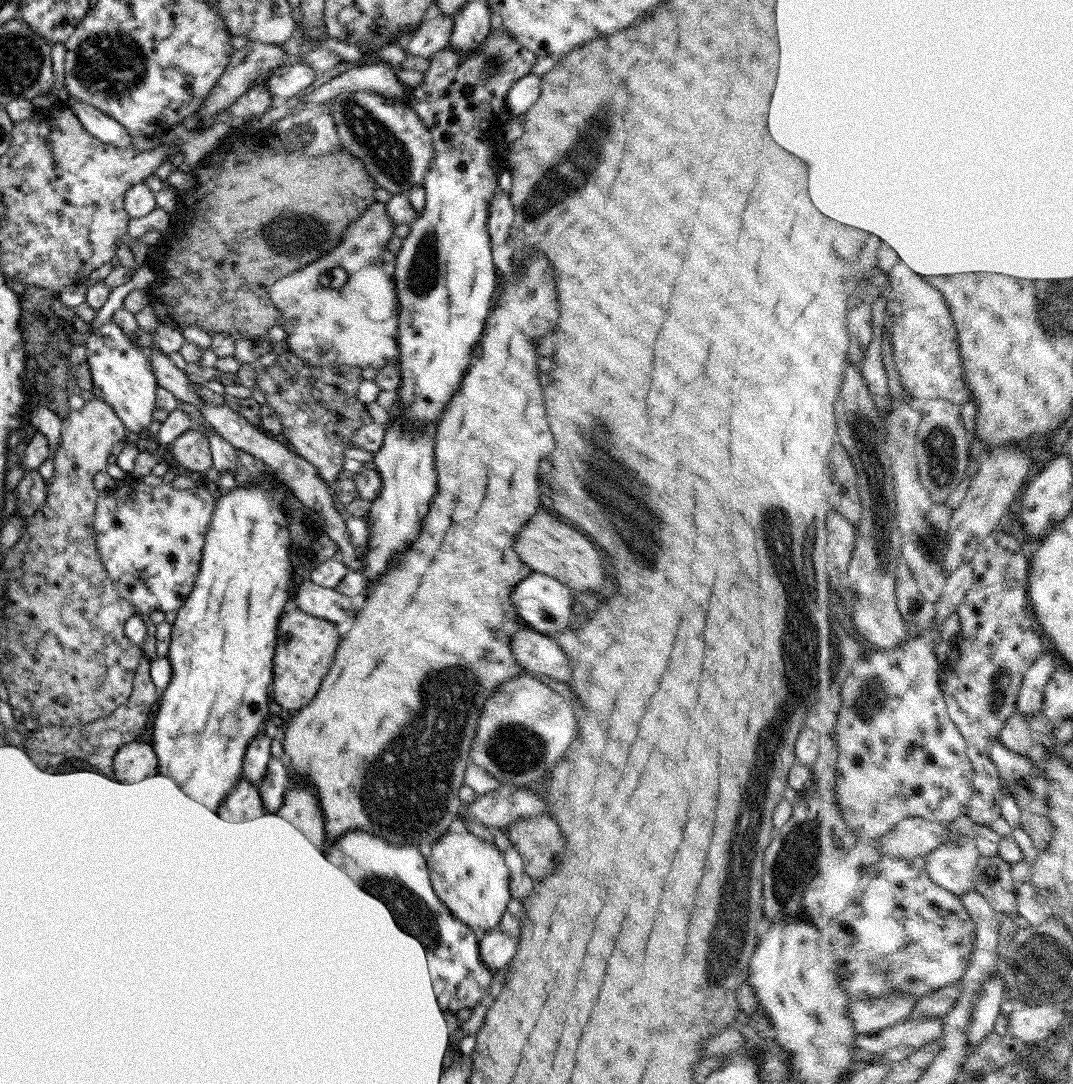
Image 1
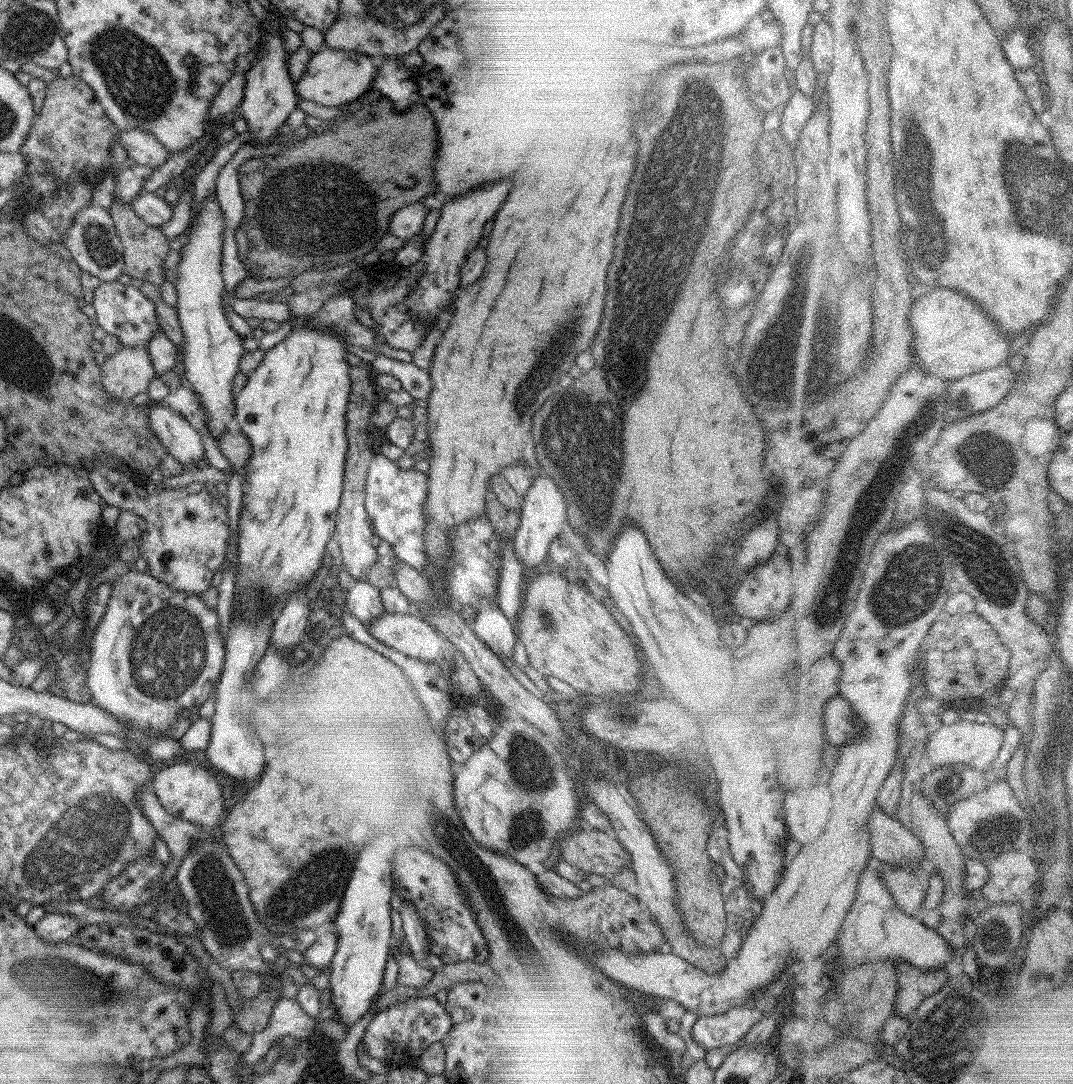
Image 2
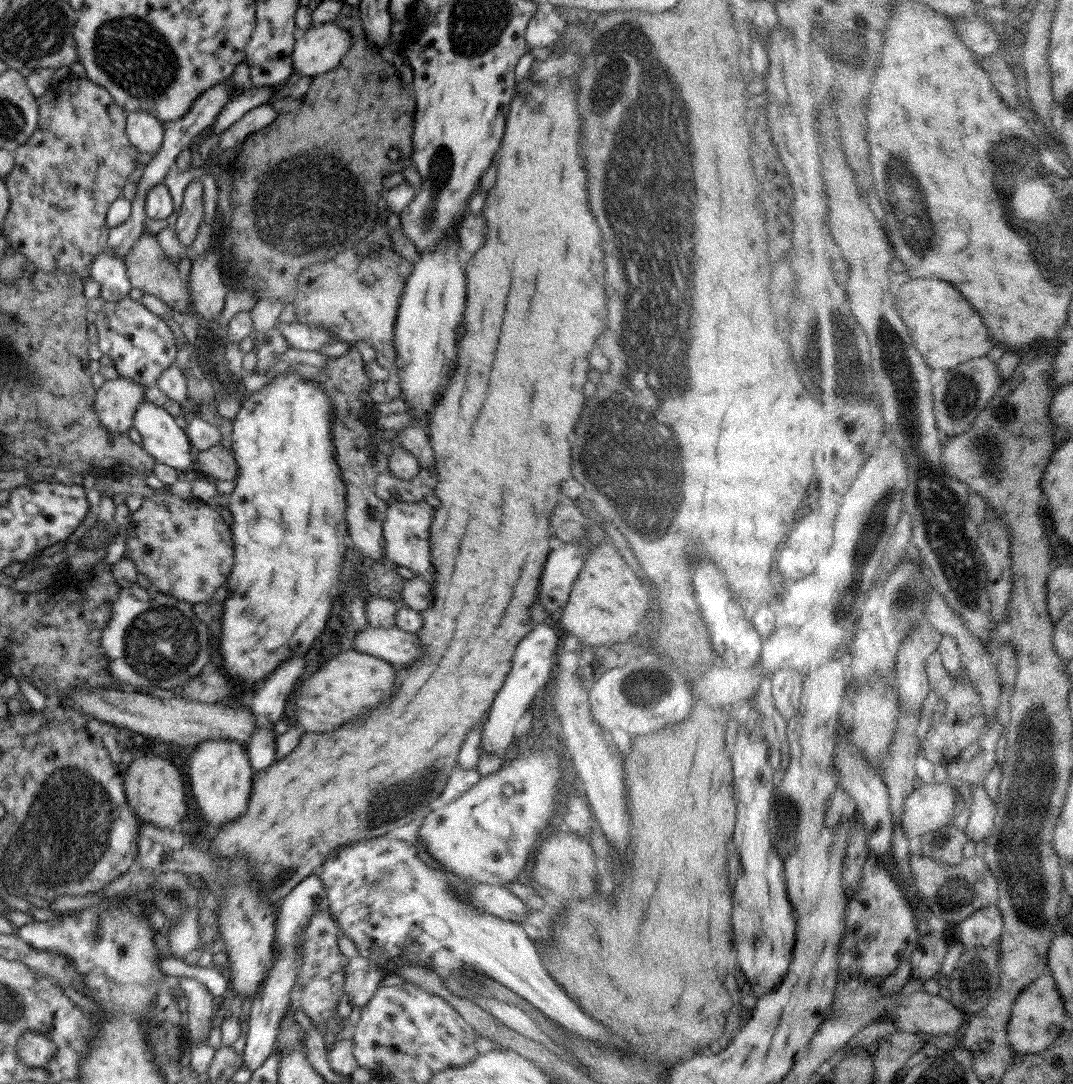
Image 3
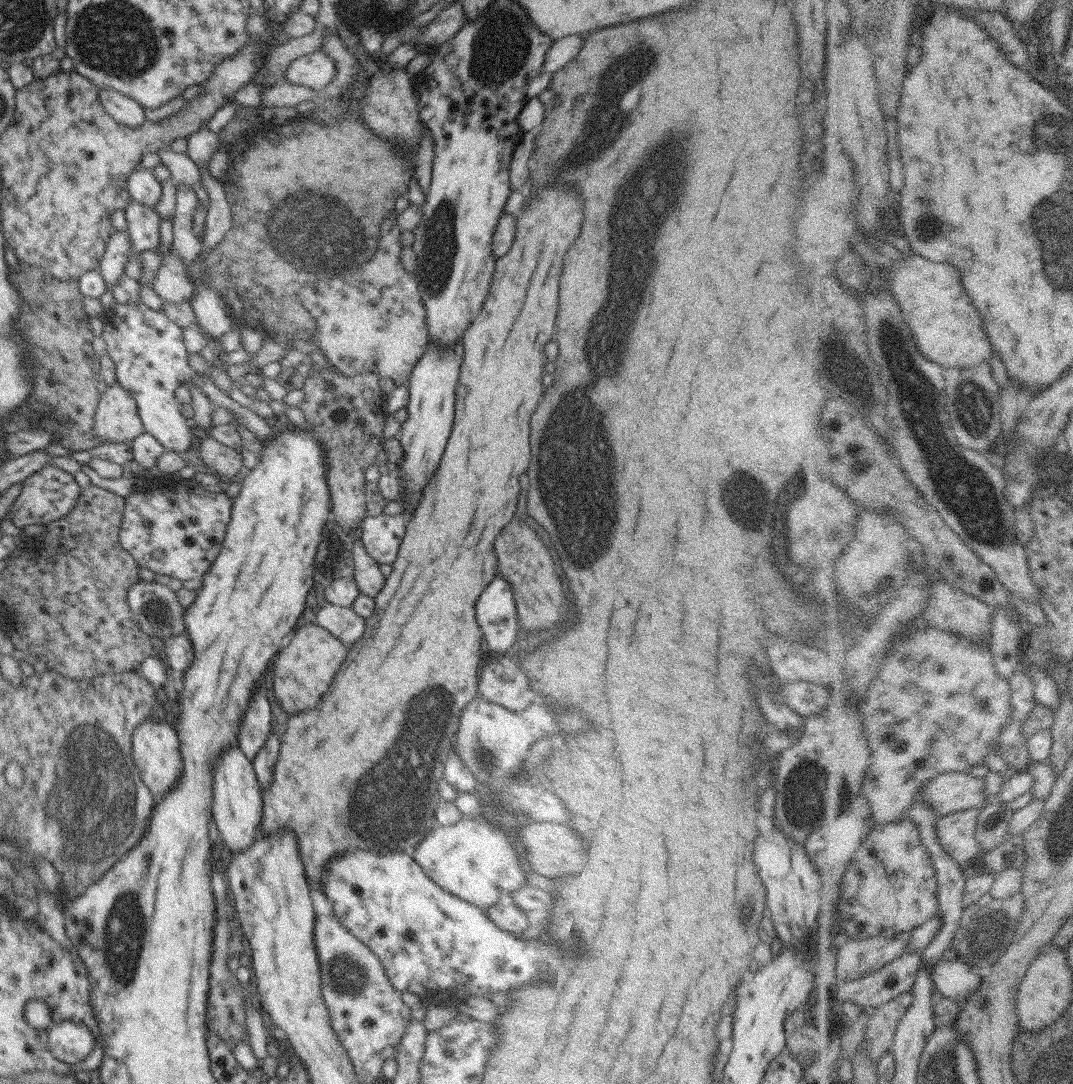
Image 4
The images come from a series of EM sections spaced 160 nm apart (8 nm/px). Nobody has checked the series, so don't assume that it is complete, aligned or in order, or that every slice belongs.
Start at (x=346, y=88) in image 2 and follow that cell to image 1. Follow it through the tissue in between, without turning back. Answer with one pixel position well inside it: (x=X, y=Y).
(x=287, y=82)

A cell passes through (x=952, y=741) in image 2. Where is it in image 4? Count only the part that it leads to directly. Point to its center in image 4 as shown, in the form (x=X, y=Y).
(x=953, y=793)

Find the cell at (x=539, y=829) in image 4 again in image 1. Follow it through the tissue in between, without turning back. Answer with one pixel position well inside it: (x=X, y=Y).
(x=541, y=844)

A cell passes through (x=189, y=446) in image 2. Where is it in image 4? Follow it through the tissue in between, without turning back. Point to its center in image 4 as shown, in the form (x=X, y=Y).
(x=148, y=347)

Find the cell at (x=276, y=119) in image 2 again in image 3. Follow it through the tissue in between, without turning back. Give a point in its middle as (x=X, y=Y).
(x=269, y=56)

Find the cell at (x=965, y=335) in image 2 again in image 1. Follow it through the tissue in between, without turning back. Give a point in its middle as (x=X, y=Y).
(x=925, y=344)

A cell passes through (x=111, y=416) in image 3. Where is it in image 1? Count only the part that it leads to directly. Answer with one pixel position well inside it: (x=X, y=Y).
(x=64, y=653)

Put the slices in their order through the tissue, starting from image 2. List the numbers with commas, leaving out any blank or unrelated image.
2, 3, 4, 1

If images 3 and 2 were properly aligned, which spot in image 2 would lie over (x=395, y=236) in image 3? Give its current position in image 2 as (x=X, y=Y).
(x=398, y=251)

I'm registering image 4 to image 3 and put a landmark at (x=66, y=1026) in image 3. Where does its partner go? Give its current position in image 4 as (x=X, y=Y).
(x=100, y=1017)

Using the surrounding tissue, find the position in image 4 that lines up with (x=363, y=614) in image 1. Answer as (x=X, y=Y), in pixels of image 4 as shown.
(x=361, y=631)

